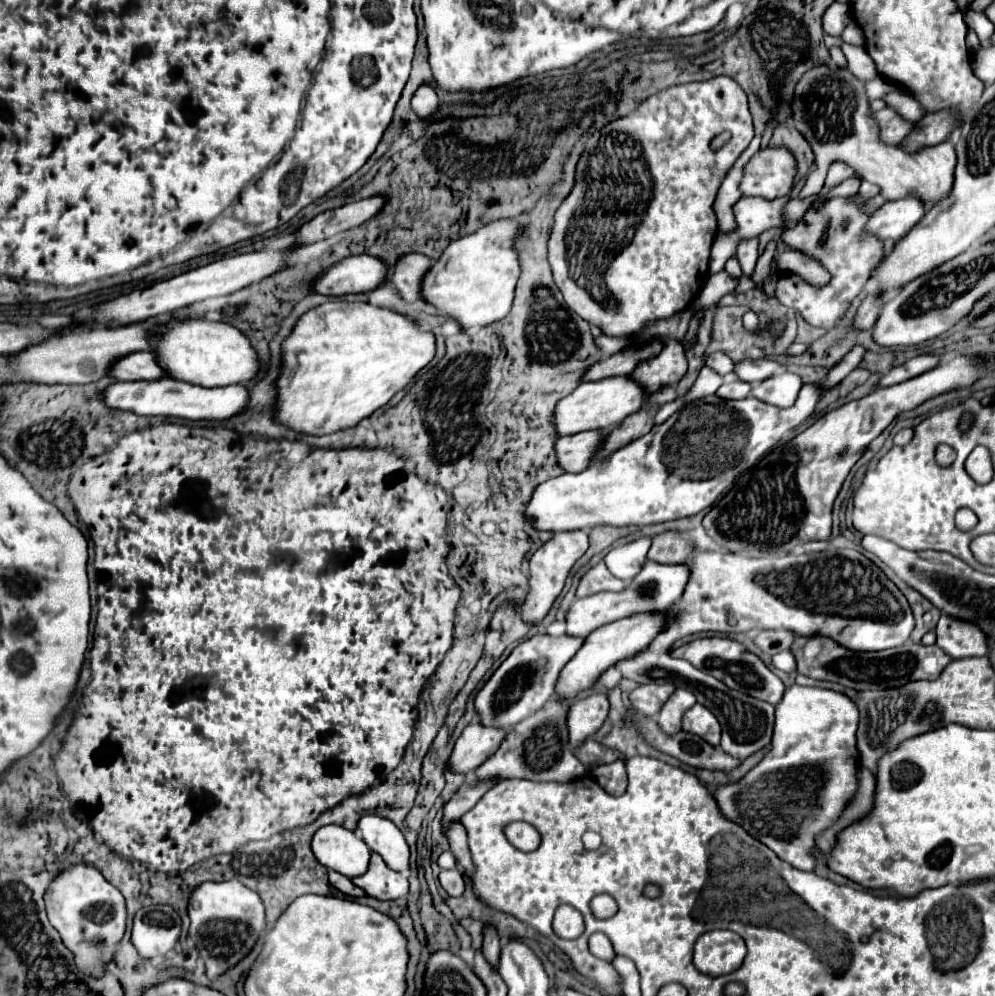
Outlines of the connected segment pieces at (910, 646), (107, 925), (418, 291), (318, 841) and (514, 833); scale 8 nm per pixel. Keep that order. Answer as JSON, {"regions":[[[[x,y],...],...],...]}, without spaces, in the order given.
{"regions":[[[[796,637],[794,645],[792,645],[792,653],[798,663],[798,673],[812,677],[812,679],[820,679],[820,681],[840,683],[840,685],[852,687],[856,691],[900,687],[900,685],[908,683],[910,679],[934,679],[934,677],[938,677],[938,673],[942,673],[942,669],[952,659],[938,645],[926,647],[926,645],[916,645],[916,643],[908,641],[896,649],[886,649],[886,651],[878,651],[878,653],[860,653],[860,651],[852,651],[852,649],[838,645],[830,637],[822,637],[822,651],[814,661],[810,661],[804,655],[806,643],[808,643],[806,637]]],[[[70,865],[46,893],[46,911],[62,943],[72,951],[76,967],[88,977],[102,977],[106,965],[114,959],[116,945],[126,931],[126,905],[122,893],[110,885],[100,871],[90,865]]],[[[410,253],[406,257],[400,257],[396,267],[390,273],[390,281],[396,283],[398,291],[406,301],[424,301],[422,283],[426,273],[432,267],[432,259],[420,253]]],[[[340,825],[318,829],[312,839],[312,851],[322,865],[326,863],[328,869],[344,873],[350,879],[366,873],[370,863],[368,845],[354,831]]],[[[510,823],[504,831],[508,841],[520,851],[534,851],[540,845],[540,837],[536,829],[518,829],[518,823]]]]}

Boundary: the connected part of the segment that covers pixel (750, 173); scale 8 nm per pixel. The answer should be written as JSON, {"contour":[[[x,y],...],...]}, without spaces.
{"contour":[[[780,147],[780,149],[764,149],[758,151],[750,163],[746,165],[742,189],[744,195],[752,197],[782,197],[792,191],[796,175],[794,155]]]}

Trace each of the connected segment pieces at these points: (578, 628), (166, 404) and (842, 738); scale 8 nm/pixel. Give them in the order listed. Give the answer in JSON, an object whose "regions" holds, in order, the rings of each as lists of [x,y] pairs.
{"regions":[[[[646,561],[646,565],[642,567],[642,571],[638,573],[638,577],[632,579],[632,583],[628,585],[626,591],[622,593],[610,593],[610,591],[602,591],[602,593],[594,593],[582,599],[576,599],[566,615],[566,625],[568,625],[568,633],[576,635],[576,637],[588,637],[594,629],[618,621],[622,617],[628,617],[632,613],[644,613],[644,611],[664,611],[668,607],[672,607],[684,593],[684,587],[690,579],[690,563],[682,563],[682,565],[662,565],[656,561]]],[[[158,379],[158,381],[116,381],[106,389],[106,405],[112,409],[130,409],[138,415],[168,415],[192,421],[226,421],[248,409],[250,391],[242,385],[228,385],[218,389],[206,389],[200,385],[190,385],[178,379]]],[[[788,687],[782,701],[776,705],[776,725],[770,751],[740,781],[714,787],[714,799],[718,803],[720,813],[726,819],[744,827],[754,839],[762,841],[780,859],[802,871],[812,871],[816,867],[814,857],[810,857],[810,851],[816,847],[814,835],[832,825],[832,821],[842,813],[846,801],[854,795],[858,785],[856,727],[858,707],[850,701],[850,697],[838,691],[818,687]]]]}

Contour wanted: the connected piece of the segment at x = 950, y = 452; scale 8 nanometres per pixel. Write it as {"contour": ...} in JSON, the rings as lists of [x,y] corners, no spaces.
{"contour":[[[938,445],[936,447],[936,463],[938,465],[946,467],[946,465],[950,465],[954,461],[954,457],[956,457],[956,453],[954,453],[954,449],[950,445]]]}

